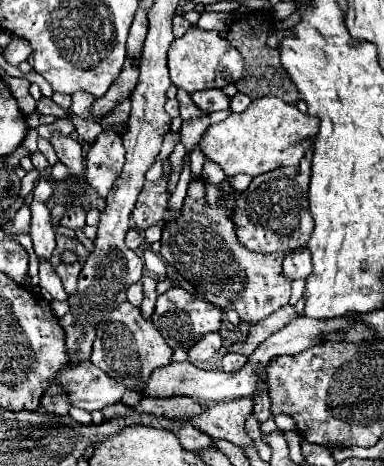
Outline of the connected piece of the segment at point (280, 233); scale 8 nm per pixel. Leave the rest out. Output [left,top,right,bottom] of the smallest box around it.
[237,145,313,253]

